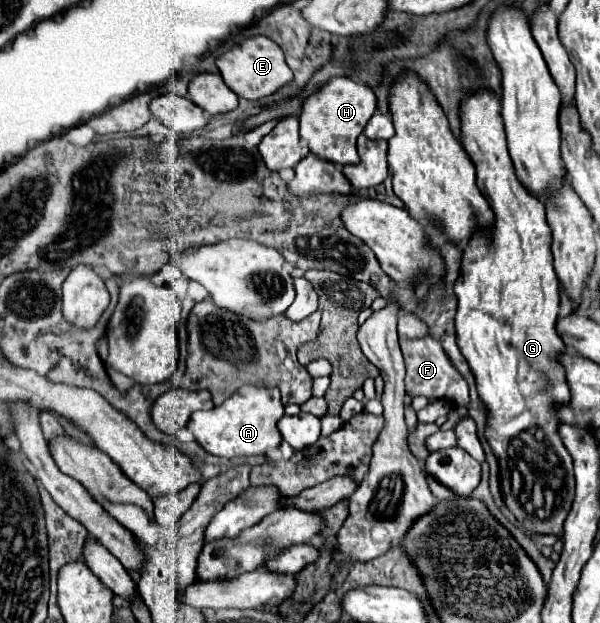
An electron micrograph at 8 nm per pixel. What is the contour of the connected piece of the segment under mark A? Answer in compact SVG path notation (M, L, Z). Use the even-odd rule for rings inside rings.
M242 386L220 406L190 416L186 428L194 434L196 442L214 456L222 456L222 458L254 456L254 454L266 454L270 448L280 446L282 436L276 428L276 422L282 416L284 416L284 406L280 402L278 388Z

